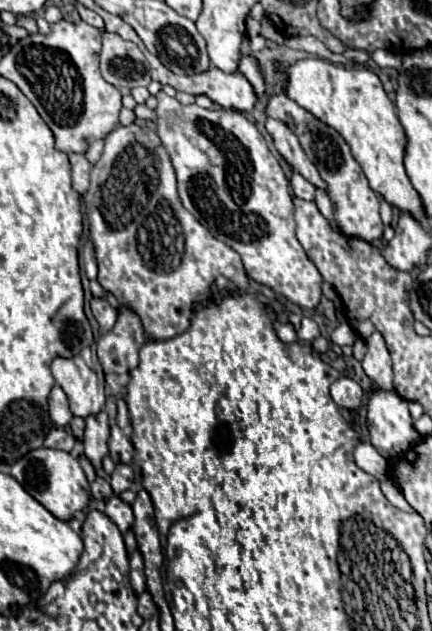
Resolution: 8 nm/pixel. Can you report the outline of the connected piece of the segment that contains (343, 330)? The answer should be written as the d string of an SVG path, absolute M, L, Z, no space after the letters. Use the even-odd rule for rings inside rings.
M342 322L332 334L330 334L330 340L334 344L354 344L356 342L356 334L352 332L352 328L348 326L348 322Z

